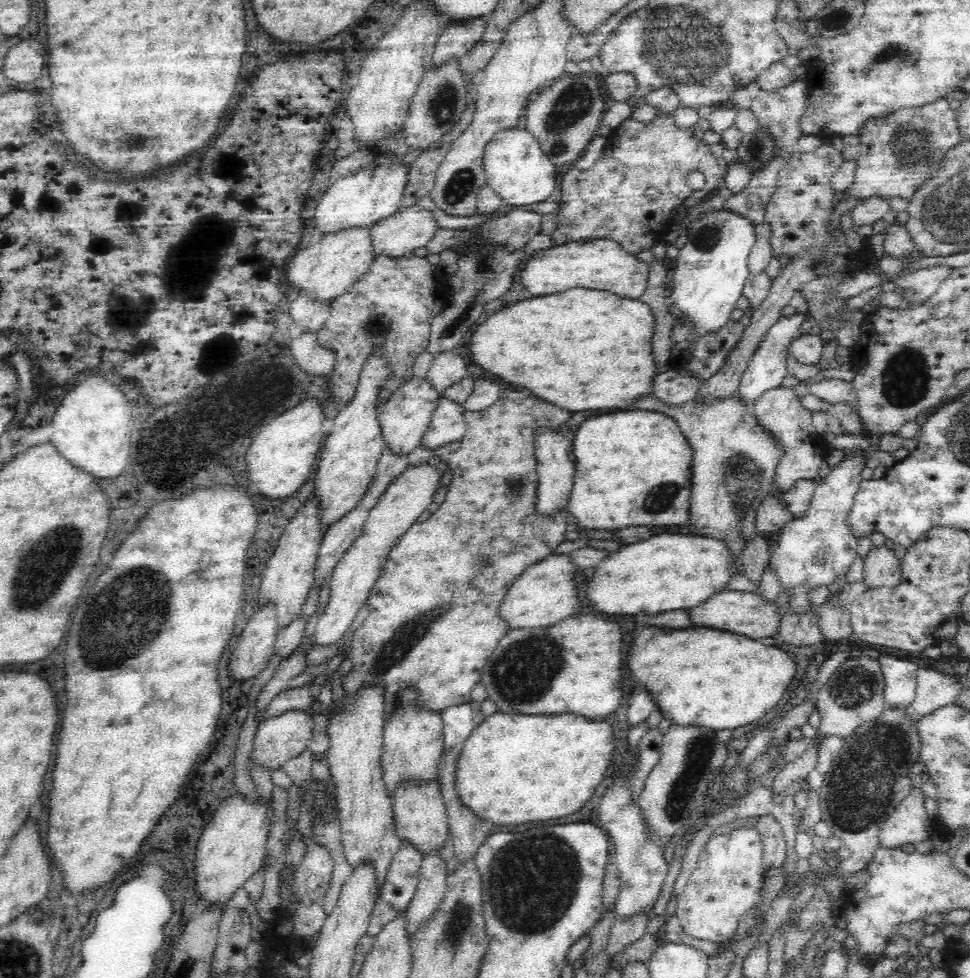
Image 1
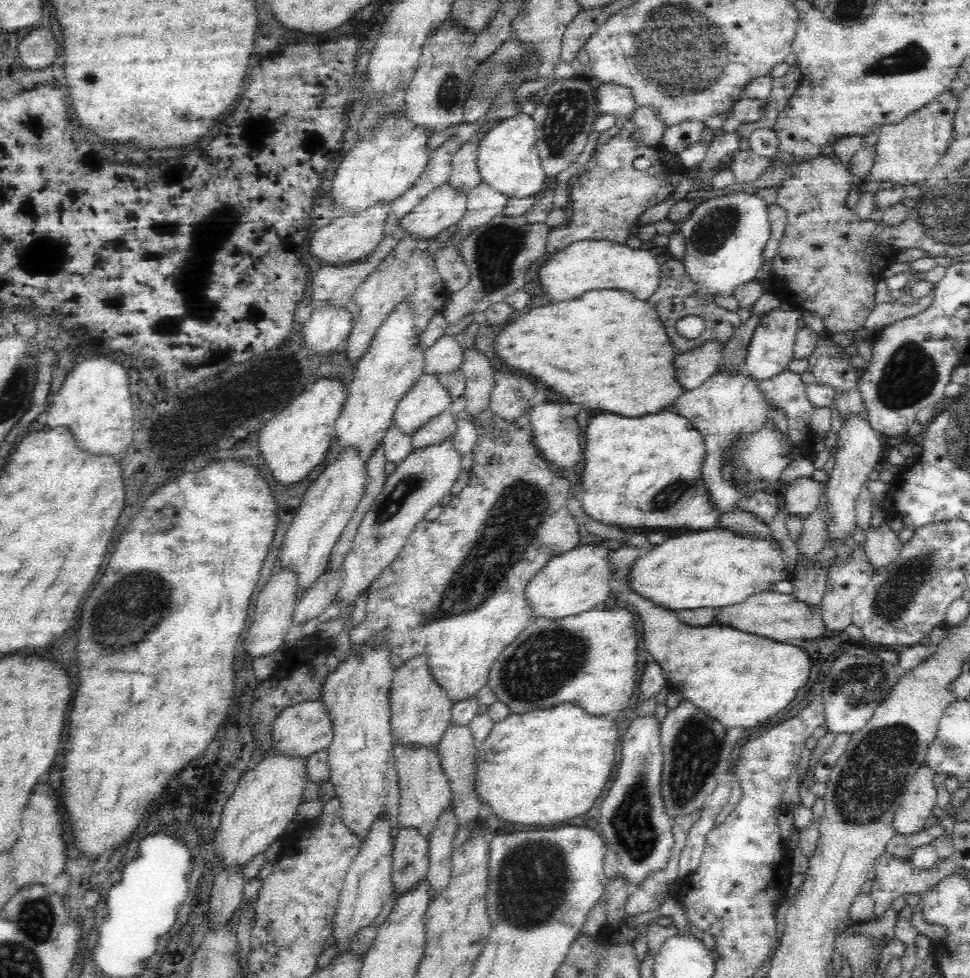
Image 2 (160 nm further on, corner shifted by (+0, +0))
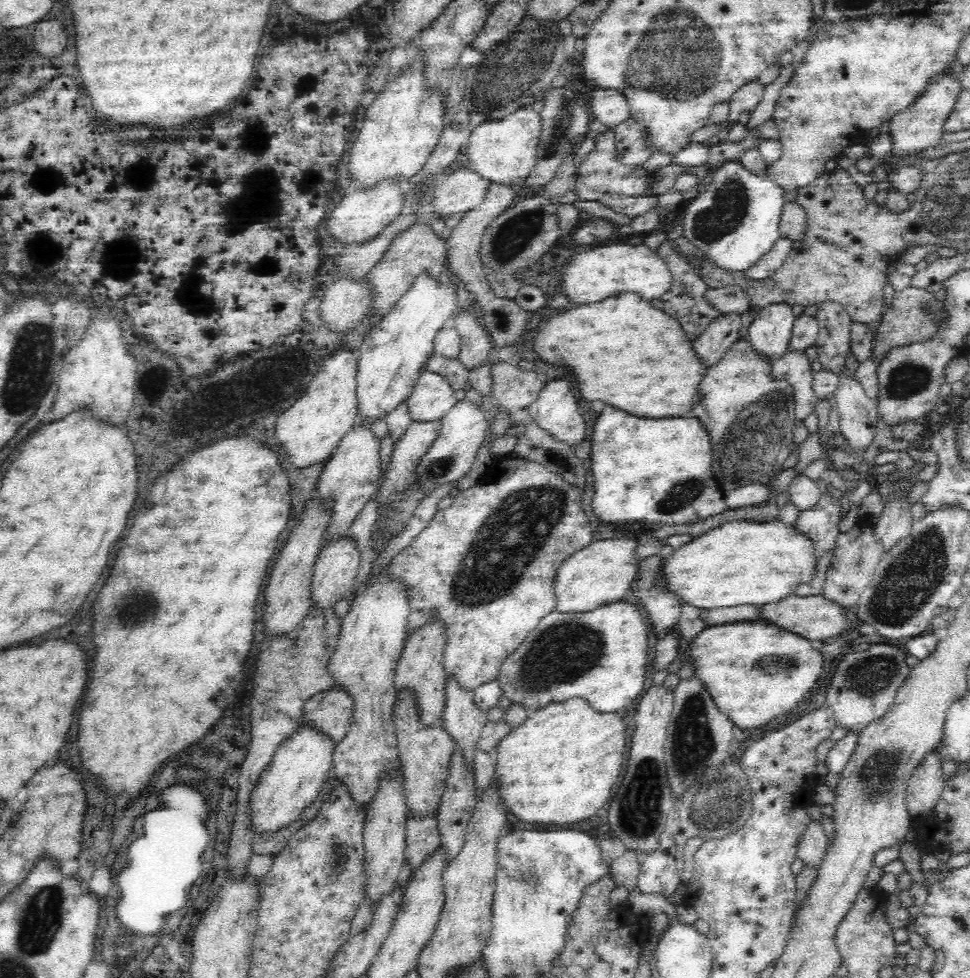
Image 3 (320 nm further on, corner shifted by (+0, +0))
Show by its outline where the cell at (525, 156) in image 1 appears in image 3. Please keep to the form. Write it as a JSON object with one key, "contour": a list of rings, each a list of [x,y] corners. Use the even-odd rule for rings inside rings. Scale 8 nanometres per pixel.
{"contour":[[[527,106],[505,118],[479,124],[470,132],[463,149],[466,165],[489,183],[519,190],[526,185],[530,172],[536,166],[541,120],[540,114]]]}

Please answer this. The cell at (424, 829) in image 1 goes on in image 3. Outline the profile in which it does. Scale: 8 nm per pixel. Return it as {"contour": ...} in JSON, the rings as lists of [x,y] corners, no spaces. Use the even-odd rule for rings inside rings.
{"contour":[[[409,692],[397,694],[394,706],[394,726],[403,781],[407,818],[434,818],[437,816],[450,770],[455,745],[441,722],[434,726],[420,726],[417,709]]]}

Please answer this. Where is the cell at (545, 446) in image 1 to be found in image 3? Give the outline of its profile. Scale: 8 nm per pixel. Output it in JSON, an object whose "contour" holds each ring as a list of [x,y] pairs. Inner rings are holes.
{"contour":[[[568,382],[545,384],[529,411],[535,423],[556,442],[570,448],[582,442],[584,422]]]}

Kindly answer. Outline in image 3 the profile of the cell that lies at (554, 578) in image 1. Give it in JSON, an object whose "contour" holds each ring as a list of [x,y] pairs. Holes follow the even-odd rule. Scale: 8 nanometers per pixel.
{"contour":[[[628,537],[601,539],[567,556],[553,576],[553,611],[574,614],[622,601],[626,592],[630,590],[637,571],[638,560],[633,557],[633,552],[639,540]]]}

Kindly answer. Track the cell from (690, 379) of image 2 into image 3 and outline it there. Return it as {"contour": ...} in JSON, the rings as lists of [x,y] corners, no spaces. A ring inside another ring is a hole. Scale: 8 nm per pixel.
{"contour":[[[723,314],[722,318],[716,318],[708,324],[708,328],[692,342],[692,350],[698,356],[698,360],[712,368],[716,366],[726,351],[737,340],[740,340],[739,332],[742,328],[740,314]]]}

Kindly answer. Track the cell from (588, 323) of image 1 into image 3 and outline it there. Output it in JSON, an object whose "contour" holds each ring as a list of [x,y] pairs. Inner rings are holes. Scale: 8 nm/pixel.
{"contour":[[[623,292],[610,295],[600,302],[556,312],[542,320],[532,336],[532,352],[544,358],[544,364],[570,376],[584,402],[600,400],[606,406],[626,410],[638,418],[666,418],[689,416],[690,402],[696,396],[696,386],[704,376],[704,368],[696,362],[690,342],[684,338],[684,330],[676,320],[664,312],[652,308],[649,301],[638,293]]]}

